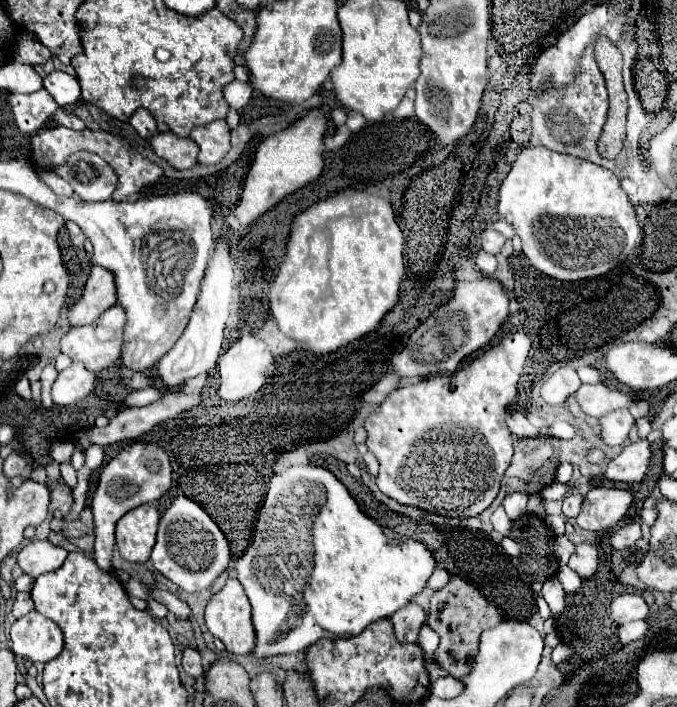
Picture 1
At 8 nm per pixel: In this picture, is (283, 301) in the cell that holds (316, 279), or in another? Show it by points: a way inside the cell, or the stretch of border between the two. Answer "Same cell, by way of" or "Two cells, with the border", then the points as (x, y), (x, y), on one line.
Same cell, by way of (299, 289)

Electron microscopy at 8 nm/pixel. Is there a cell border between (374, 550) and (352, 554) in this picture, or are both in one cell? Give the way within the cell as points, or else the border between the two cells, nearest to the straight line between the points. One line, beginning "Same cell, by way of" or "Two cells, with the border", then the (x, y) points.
Same cell, by way of (363, 558)

